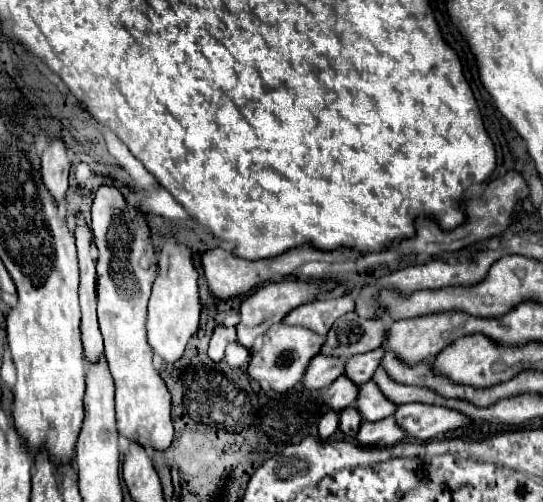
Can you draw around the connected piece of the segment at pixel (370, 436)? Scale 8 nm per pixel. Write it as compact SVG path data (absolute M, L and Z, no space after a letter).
M389 416L379 422L363 420L357 440L363 446L393 446L393 444L401 442L405 436L407 434L403 434L403 430L399 430L399 424L395 422L395 418Z

